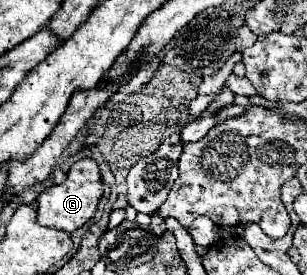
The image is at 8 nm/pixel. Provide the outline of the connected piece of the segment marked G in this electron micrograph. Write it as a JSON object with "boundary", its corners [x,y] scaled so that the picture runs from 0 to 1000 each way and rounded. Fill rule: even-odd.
{"boundary":[[[306,578],[248,585],[202,673],[150,680],[124,709],[124,811],[169,833],[202,833],[215,847],[241,847],[306,782],[326,716],[332,716],[332,651],[313,585]]]}

